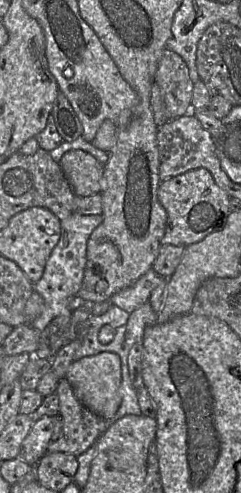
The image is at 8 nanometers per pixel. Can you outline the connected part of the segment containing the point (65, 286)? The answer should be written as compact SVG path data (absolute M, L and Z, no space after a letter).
M72 213L68 218L60 220L60 239L46 261L44 272L39 281L33 284L33 291L44 300L44 312L56 306L72 303L81 288L86 266L87 241L92 231L102 222L101 215L81 215Z

